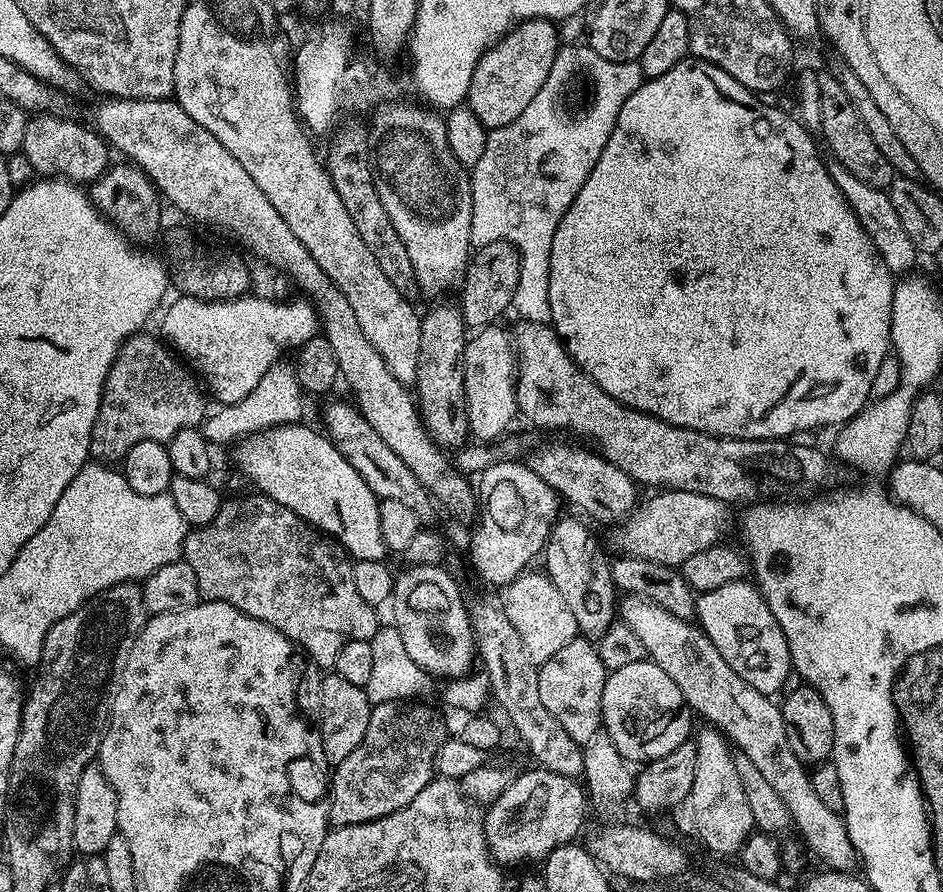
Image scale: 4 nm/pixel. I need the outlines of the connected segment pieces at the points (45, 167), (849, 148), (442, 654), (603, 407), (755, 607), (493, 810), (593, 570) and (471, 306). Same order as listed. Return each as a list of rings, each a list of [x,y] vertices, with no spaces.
[[[52,112],[33,115],[26,126],[26,135],[22,137],[20,151],[30,158],[30,166],[34,166],[37,177],[59,178],[87,186],[110,166],[109,144],[87,123],[79,124],[76,120],[56,115]]]
[[[820,74],[818,84],[821,86],[821,126],[819,135],[824,135],[824,140],[828,143],[831,159],[837,160],[850,170],[861,182],[866,182],[867,186],[880,189],[887,189],[892,185],[894,173],[890,162],[886,162],[885,156],[878,150],[874,138],[870,138],[870,130],[866,130],[866,125],[862,118],[858,118],[858,110],[854,110],[854,102],[846,95],[846,90],[838,86],[836,79],[831,74]]]
[[[421,564],[409,569],[409,572],[396,576],[396,590],[392,594],[390,609],[392,608],[392,616],[396,619],[393,620],[394,626],[398,634],[402,634],[402,643],[406,645],[410,658],[414,658],[414,662],[418,662],[418,666],[433,678],[463,678],[469,675],[473,671],[472,660],[474,664],[478,653],[472,631],[470,608],[467,603],[464,605],[455,578],[447,572],[447,567],[434,564]]]
[[[532,318],[525,320],[528,320],[525,324],[514,328],[519,415],[524,415],[530,423],[540,428],[557,428],[560,432],[573,432],[576,436],[596,440],[595,447],[602,455],[631,480],[635,480],[637,485],[649,484],[652,490],[686,490],[694,494],[706,494],[729,506],[746,506],[756,501],[768,502],[773,498],[811,498],[829,487],[828,479],[835,474],[837,465],[828,461],[826,453],[808,444],[792,444],[796,442],[788,438],[739,440],[729,436],[712,436],[708,432],[674,426],[636,408],[628,408],[622,402],[610,398],[610,394],[606,394],[598,382],[594,382],[572,361],[572,355],[565,350],[564,342],[555,328],[538,324]]]
[[[748,580],[726,582],[716,590],[702,592],[696,598],[695,619],[705,634],[718,646],[718,654],[726,658],[730,670],[742,678],[754,690],[765,694],[776,691],[788,680],[793,671],[790,650],[786,646],[786,634],[778,626],[778,618],[770,614],[770,606],[762,598],[760,589]]]
[[[532,766],[529,772],[521,776],[513,775],[508,781],[506,790],[494,803],[487,805],[484,812],[484,833],[493,860],[501,866],[507,864],[528,864],[531,860],[543,862],[558,846],[571,844],[577,839],[580,827],[584,824],[584,811],[590,808],[586,789],[579,779],[554,774],[539,766]]]
[[[567,514],[561,515],[542,553],[543,571],[558,586],[558,594],[566,598],[566,606],[574,613],[574,622],[579,635],[585,640],[598,642],[618,620],[618,589],[612,580],[609,557],[604,557],[596,542],[596,536],[587,528],[583,519],[575,520]]]
[[[499,240],[498,242],[490,242],[486,246],[475,249],[471,253],[468,261],[468,269],[464,272],[462,281],[462,289],[464,293],[460,296],[458,307],[460,313],[464,315],[464,323],[469,329],[484,329],[488,325],[495,325],[500,320],[499,316],[503,314],[507,308],[513,307],[512,299],[518,290],[518,282],[520,281],[520,252],[510,242]]]

